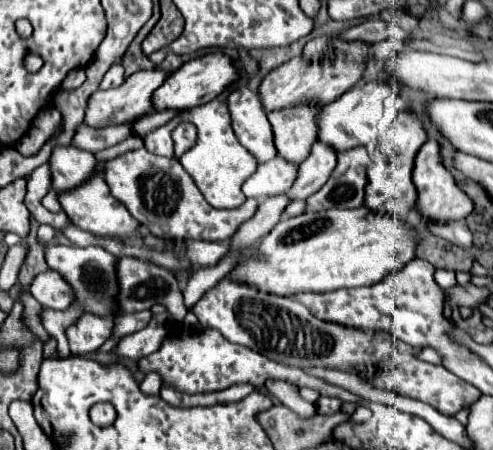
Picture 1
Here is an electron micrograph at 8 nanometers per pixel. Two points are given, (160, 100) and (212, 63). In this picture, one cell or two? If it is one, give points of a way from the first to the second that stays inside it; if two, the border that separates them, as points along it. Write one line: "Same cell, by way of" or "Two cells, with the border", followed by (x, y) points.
Same cell, by way of (172, 98), (183, 91), (199, 78)

